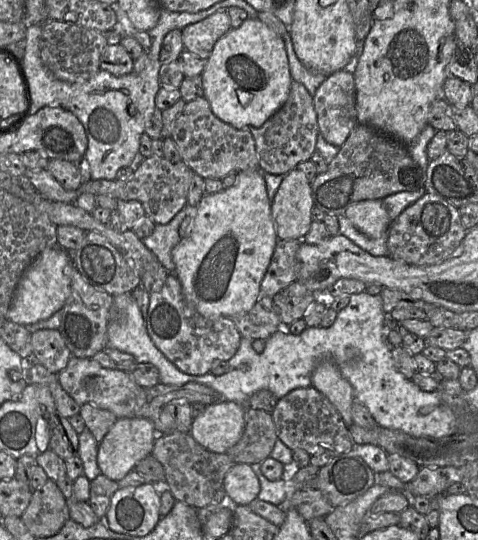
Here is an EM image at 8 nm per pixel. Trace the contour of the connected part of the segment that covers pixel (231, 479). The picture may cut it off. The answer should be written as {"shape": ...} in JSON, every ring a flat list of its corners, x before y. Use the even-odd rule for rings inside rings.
{"shape":[[235,463,227,472,222,485,222,490,233,506,249,505,257,499,260,488,252,466,244,463]]}

